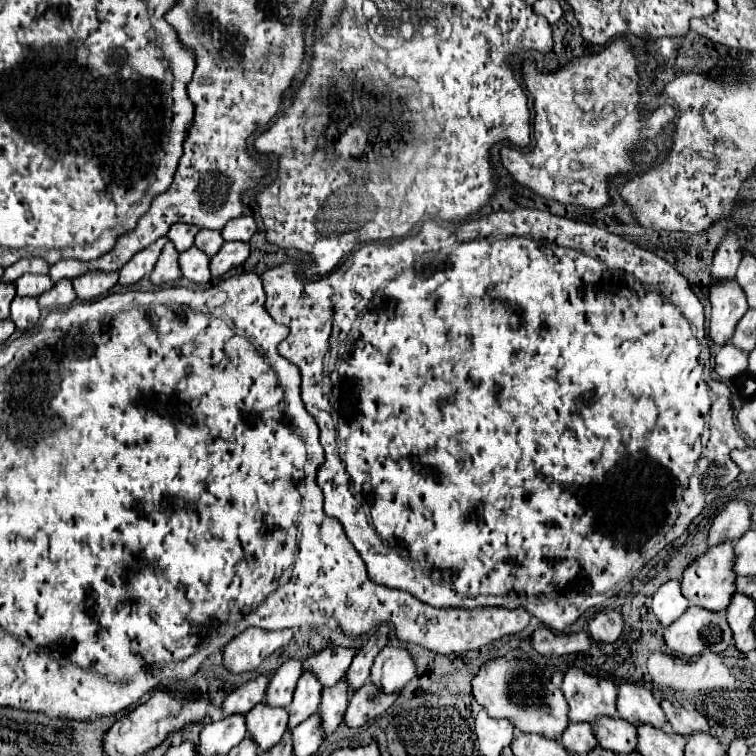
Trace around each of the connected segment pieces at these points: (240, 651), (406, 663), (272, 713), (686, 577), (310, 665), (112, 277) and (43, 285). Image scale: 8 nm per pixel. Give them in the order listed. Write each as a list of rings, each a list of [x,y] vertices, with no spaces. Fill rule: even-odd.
[[[247,627],[243,633],[233,637],[223,651],[223,665],[233,673],[253,671],[269,657],[275,649],[283,647],[293,639],[293,629],[265,631],[259,627]]]
[[[395,645],[383,647],[383,651],[375,657],[371,669],[371,681],[385,693],[393,693],[403,689],[415,677],[415,659],[413,655]]]
[[[265,701],[257,703],[247,715],[247,733],[253,737],[253,741],[259,745],[261,751],[267,751],[267,747],[273,747],[283,737],[283,731],[287,729],[289,713],[283,707],[269,707]]]
[[[725,541],[715,547],[709,547],[701,557],[693,559],[689,567],[683,573],[681,579],[681,591],[689,599],[691,605],[705,607],[709,611],[725,611],[731,603],[731,597],[735,595],[735,577],[733,571],[735,565],[735,541]]]
[[[327,647],[321,653],[303,661],[305,671],[315,671],[325,687],[335,685],[349,669],[353,657],[361,647]]]
[[[87,271],[73,279],[73,287],[79,299],[89,301],[107,293],[119,279],[117,271]]]
[[[27,273],[27,275],[21,275],[17,281],[15,281],[15,287],[17,287],[17,295],[31,295],[31,297],[39,297],[43,291],[51,289],[53,281],[49,275],[35,275],[35,273]]]

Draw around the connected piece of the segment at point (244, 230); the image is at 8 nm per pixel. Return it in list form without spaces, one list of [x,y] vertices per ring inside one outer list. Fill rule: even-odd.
[[[241,215],[237,219],[231,219],[231,223],[227,223],[221,233],[225,241],[249,241],[255,231],[257,231],[255,217]]]

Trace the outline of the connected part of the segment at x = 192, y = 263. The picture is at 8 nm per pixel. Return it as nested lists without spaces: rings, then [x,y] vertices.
[[[191,247],[179,255],[179,265],[183,271],[183,277],[195,283],[209,283],[211,281],[211,269],[209,269],[209,257],[199,247]]]

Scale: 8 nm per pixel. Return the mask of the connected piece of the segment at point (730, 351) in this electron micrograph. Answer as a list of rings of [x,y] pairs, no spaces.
[[[725,343],[715,355],[715,371],[723,379],[743,375],[747,371],[747,353],[733,343]]]

